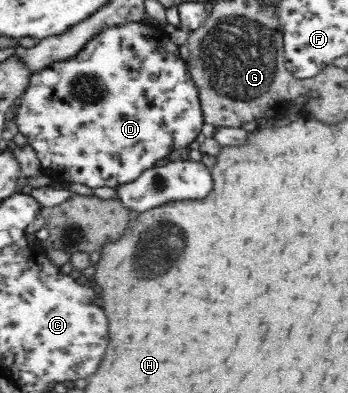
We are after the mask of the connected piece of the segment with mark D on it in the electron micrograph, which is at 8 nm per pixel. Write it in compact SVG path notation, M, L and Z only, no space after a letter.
M131 22L102 29L84 43L78 54L34 72L23 96L24 99L17 115L18 129L27 138L28 144L32 146L32 151L40 160L41 172L50 177L51 182L54 183L66 181L74 184L86 184L92 189L104 188L104 186L116 189L122 184L136 180L145 170L156 167L158 161L167 158L173 152L189 149L193 142L197 142L196 139L203 133L205 125L199 91L189 73L187 62L180 55L179 45L174 43L160 26L148 25L144 22Z

